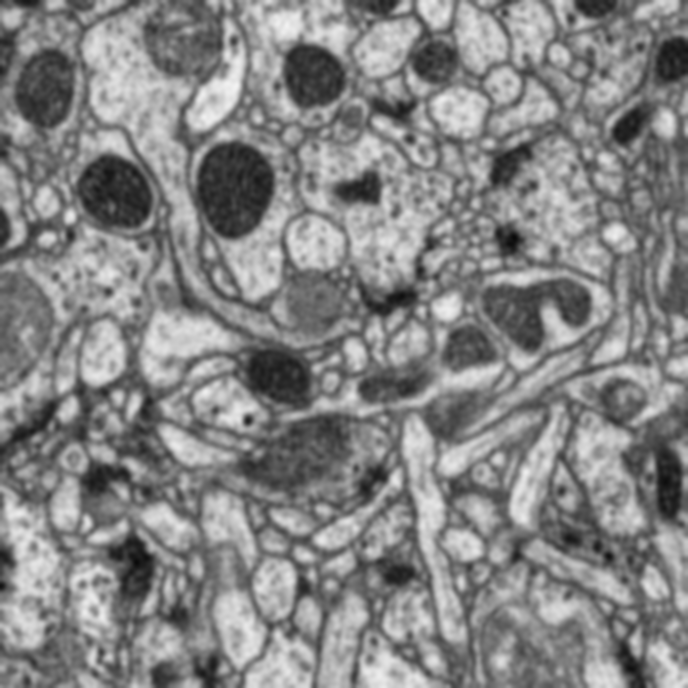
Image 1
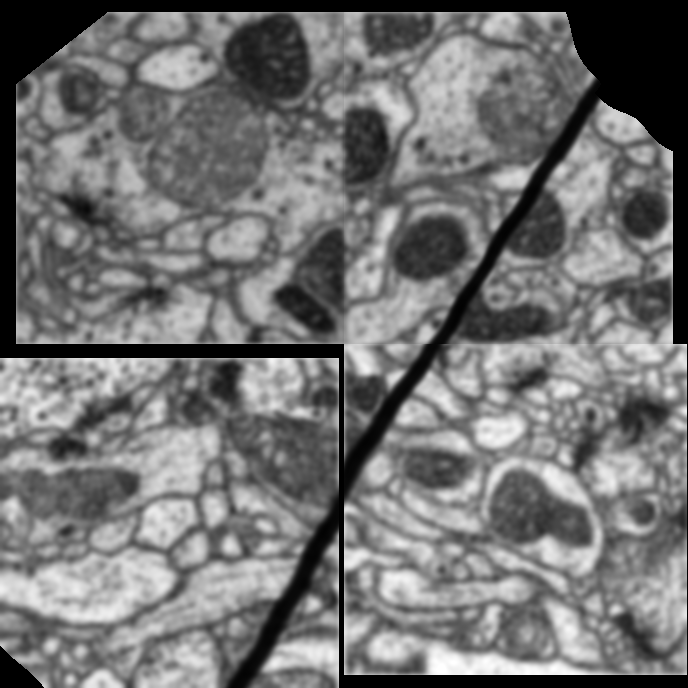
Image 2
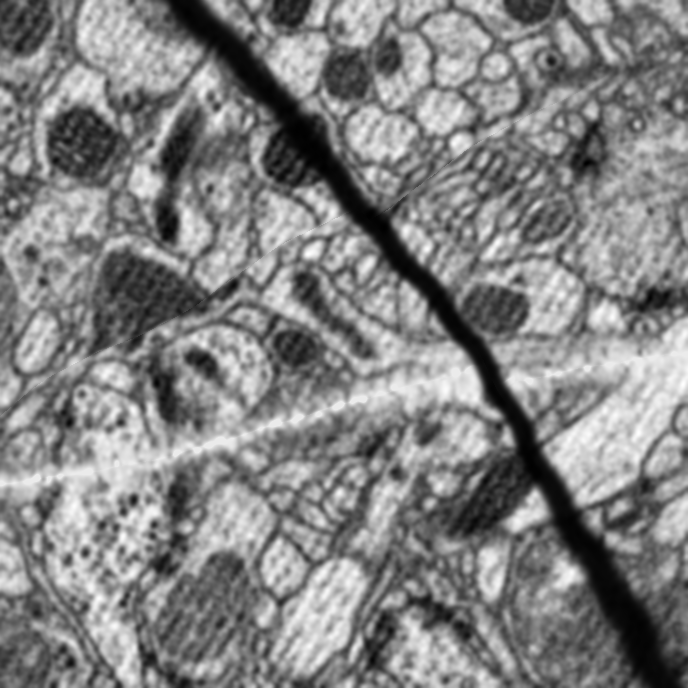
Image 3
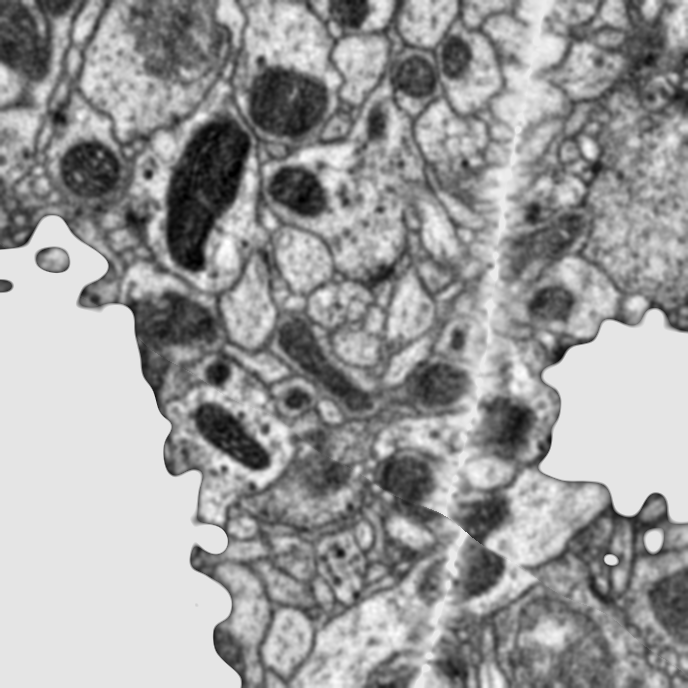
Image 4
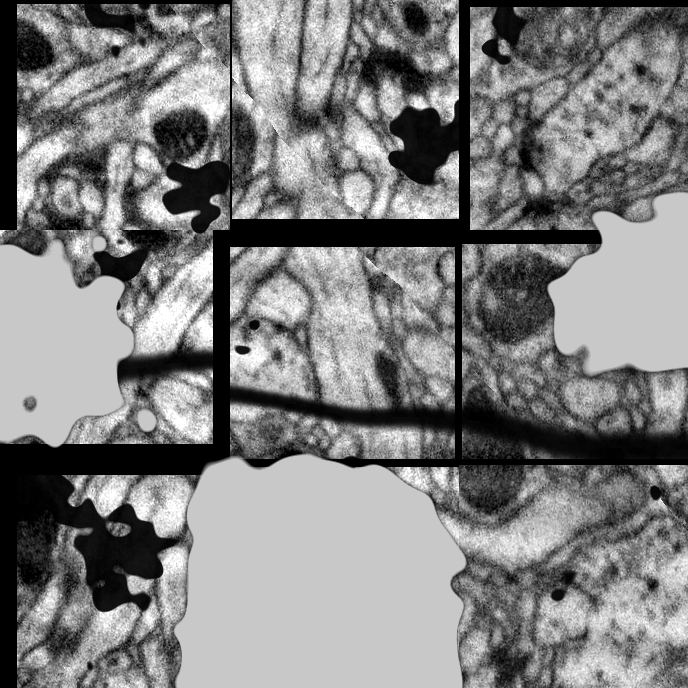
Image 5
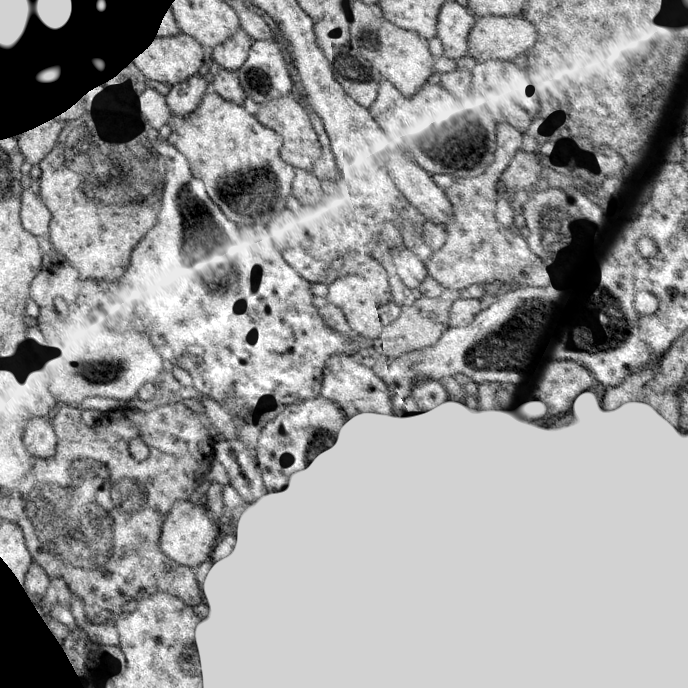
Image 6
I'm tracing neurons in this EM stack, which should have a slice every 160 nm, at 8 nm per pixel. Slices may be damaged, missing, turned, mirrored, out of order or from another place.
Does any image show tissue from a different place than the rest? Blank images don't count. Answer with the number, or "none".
5

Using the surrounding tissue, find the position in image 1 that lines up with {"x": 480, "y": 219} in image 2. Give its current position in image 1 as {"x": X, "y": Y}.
{"x": 243, "y": 134}

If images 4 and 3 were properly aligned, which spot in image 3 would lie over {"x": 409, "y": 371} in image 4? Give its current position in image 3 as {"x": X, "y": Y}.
{"x": 424, "y": 320}

